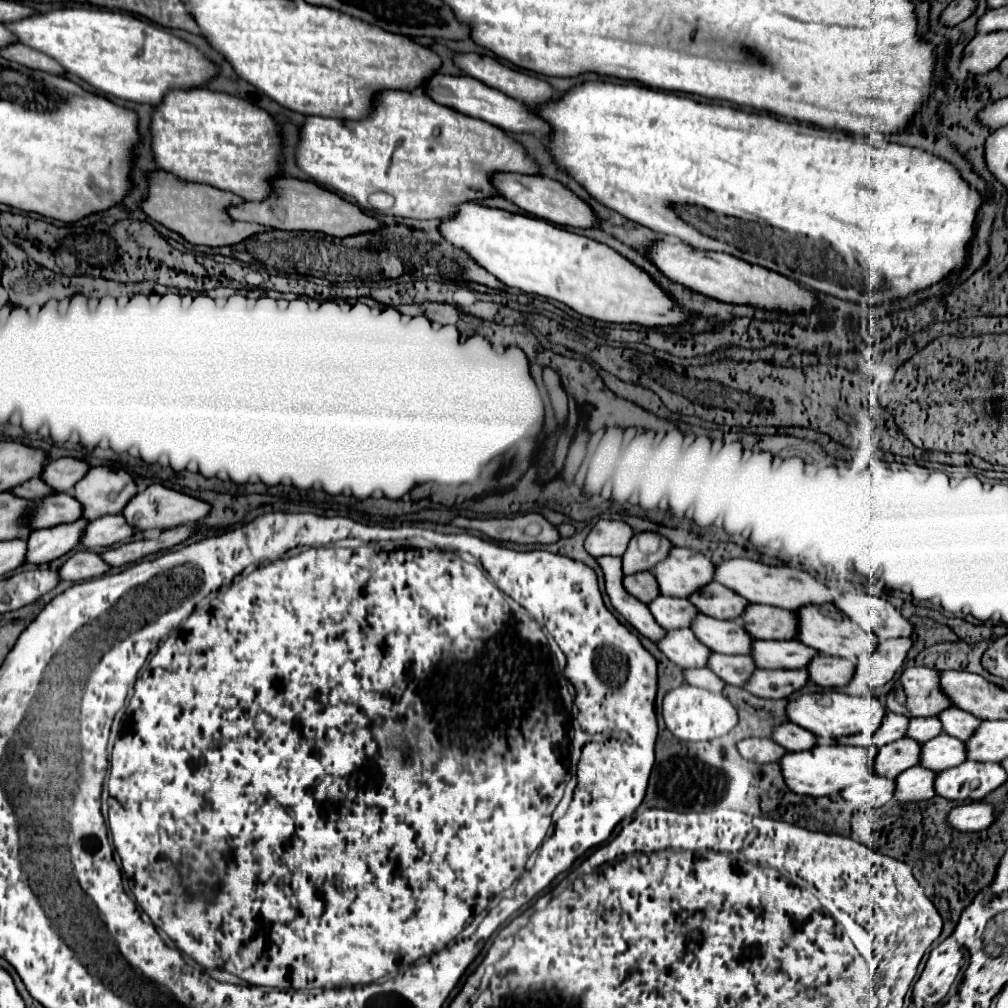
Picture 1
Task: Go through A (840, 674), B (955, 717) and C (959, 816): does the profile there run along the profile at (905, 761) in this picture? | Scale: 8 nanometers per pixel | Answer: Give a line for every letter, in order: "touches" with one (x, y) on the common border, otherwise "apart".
A: apart
B: apart
C: apart

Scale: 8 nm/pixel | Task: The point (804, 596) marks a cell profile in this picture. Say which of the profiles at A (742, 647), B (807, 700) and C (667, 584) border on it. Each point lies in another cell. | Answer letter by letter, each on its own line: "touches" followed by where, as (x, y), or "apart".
A: apart
B: apart
C: touches (713, 572)

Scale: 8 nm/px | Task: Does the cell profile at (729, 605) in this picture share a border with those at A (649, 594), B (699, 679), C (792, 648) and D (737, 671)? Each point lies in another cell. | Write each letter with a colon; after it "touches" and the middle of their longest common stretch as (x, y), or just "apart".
A: apart
B: apart
C: apart
D: apart

